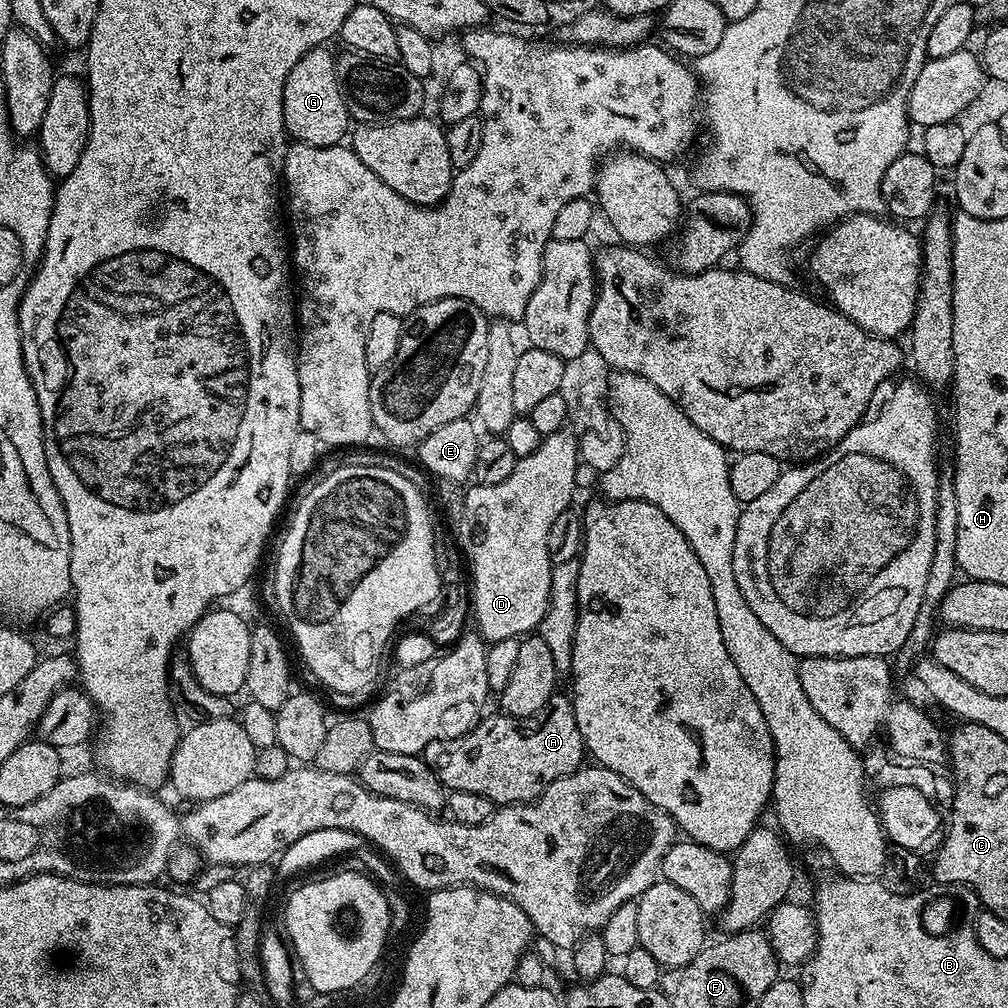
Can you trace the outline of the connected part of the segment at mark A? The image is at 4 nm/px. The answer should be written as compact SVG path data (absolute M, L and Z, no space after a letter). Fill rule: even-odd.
M567 695L552 696L548 705L533 716L521 718L507 714L499 715L485 715L465 736L459 736L453 740L430 742L430 746L424 748L423 760L432 767L436 777L444 783L445 789L454 792L470 790L474 794L482 794L490 798L497 806L526 804L542 795L546 786L550 786L558 778L569 776L585 763L584 739L578 730L578 722L574 718L574 706Z

